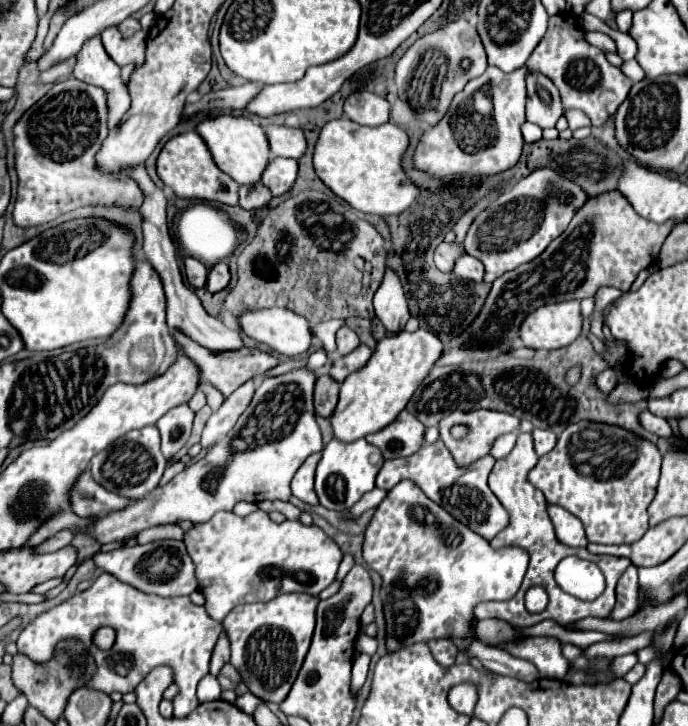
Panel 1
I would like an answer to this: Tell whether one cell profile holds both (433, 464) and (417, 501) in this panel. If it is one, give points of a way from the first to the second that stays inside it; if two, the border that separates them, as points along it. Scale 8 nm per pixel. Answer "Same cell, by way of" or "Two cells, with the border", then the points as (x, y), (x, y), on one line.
Two cells, with the border (388, 491), (402, 481), (412, 481), (428, 499), (440, 505), (452, 517), (455, 517), (487, 540)

